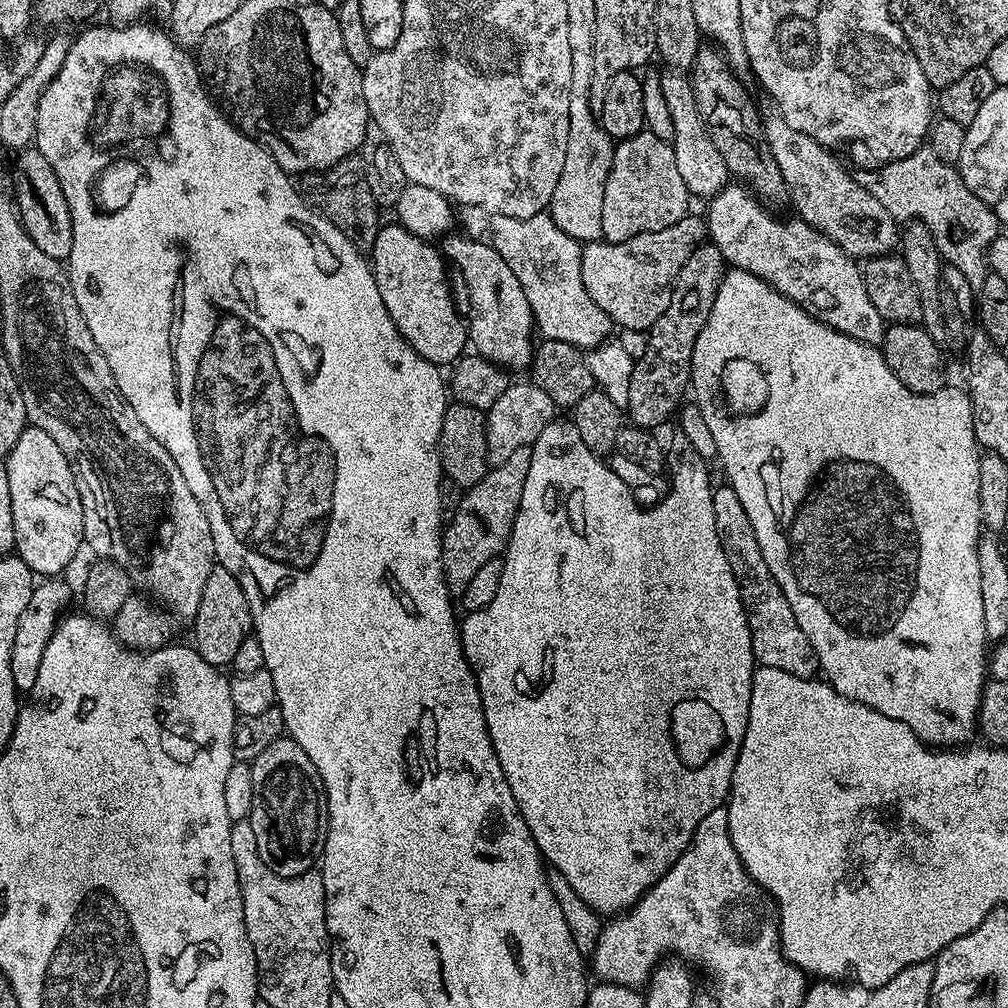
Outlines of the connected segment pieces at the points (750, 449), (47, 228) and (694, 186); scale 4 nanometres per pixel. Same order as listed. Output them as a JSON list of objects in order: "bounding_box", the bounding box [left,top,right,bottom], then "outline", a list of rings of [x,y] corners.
[{"bounding_box":[690,268,986,746],"outline":[[[732,268],[725,271],[724,280],[720,284],[720,294],[714,302],[714,310],[710,310],[710,318],[706,318],[706,326],[702,326],[702,334],[694,342],[692,351],[692,378],[690,381],[690,392],[694,397],[694,403],[702,412],[702,418],[710,429],[711,437],[716,447],[715,459],[724,467],[724,476],[727,487],[738,494],[738,502],[742,502],[747,516],[750,518],[750,526],[754,526],[754,538],[758,538],[758,550],[762,550],[762,558],[766,558],[766,566],[770,566],[770,574],[774,582],[786,594],[786,602],[790,602],[790,610],[794,610],[794,618],[798,618],[798,626],[802,626],[802,634],[810,638],[810,646],[814,646],[814,654],[820,663],[820,672],[823,679],[832,685],[832,689],[842,694],[846,699],[854,702],[862,702],[867,708],[878,710],[895,720],[906,722],[914,730],[919,740],[923,740],[929,746],[960,746],[968,740],[978,728],[978,717],[980,714],[980,699],[984,693],[986,683],[986,637],[982,626],[982,593],[980,586],[980,575],[978,574],[978,538],[982,534],[982,523],[979,508],[979,462],[982,449],[976,435],[974,434],[974,422],[972,421],[972,403],[967,391],[963,387],[951,388],[945,386],[930,394],[918,394],[911,392],[890,370],[890,366],[884,360],[883,351],[879,347],[863,344],[822,322],[818,322],[806,310],[802,310],[790,298],[783,296],[774,286],[770,286],[762,278],[750,274],[746,270]]]},{"bounding_box":[10,146,74,262],"outline":[[[34,146],[19,149],[15,153],[16,165],[10,168],[10,191],[14,197],[16,211],[20,223],[34,238],[34,246],[50,258],[64,262],[70,254],[70,246],[74,246],[70,206],[66,202],[66,194],[62,194],[62,186],[58,186],[58,174],[46,162],[46,157]]]},{"bounding_box":[659,70,730,197],"outline":[[[664,70],[659,77],[662,98],[666,98],[670,118],[674,121],[674,138],[670,143],[674,150],[674,162],[678,162],[678,175],[682,177],[682,182],[686,182],[689,197],[716,196],[730,182],[728,167],[726,162],[722,162],[722,154],[718,154],[714,142],[710,142],[710,134],[706,134],[706,126],[702,126],[702,118],[698,118],[698,102],[694,102],[691,79],[680,70]]]}]

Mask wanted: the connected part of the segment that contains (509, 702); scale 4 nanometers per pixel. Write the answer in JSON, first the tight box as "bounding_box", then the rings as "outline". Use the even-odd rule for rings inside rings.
{"bounding_box":[458,419,757,918],"outline":[[[552,419],[530,445],[530,474],[526,474],[522,502],[514,518],[508,546],[502,553],[504,565],[498,594],[494,594],[490,606],[467,613],[458,627],[464,657],[476,675],[494,754],[541,857],[570,882],[574,894],[578,894],[582,902],[589,904],[601,917],[612,918],[635,906],[670,871],[688,849],[694,830],[698,830],[698,822],[727,801],[734,766],[746,734],[752,674],[757,663],[752,656],[750,626],[738,582],[734,570],[730,570],[730,562],[726,562],[714,526],[714,484],[708,481],[709,461],[694,450],[686,434],[677,431],[672,440],[672,456],[670,452],[670,491],[658,504],[641,506],[630,494],[626,482],[582,442],[573,421],[560,419]]]}

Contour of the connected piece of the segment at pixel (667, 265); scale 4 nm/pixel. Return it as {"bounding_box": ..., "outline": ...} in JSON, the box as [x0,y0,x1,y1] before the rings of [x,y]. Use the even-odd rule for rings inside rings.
{"bounding_box":[580,214,706,333],"outline":[[[695,214],[683,216],[674,226],[666,226],[666,230],[654,230],[650,234],[638,234],[626,242],[588,242],[583,245],[580,257],[582,258],[582,282],[586,286],[586,294],[594,298],[598,306],[612,319],[617,329],[629,328],[632,332],[647,333],[648,329],[662,318],[662,310],[670,306],[670,294],[672,293],[672,282],[676,279],[678,270],[694,254],[698,245],[705,243],[706,224]]]}

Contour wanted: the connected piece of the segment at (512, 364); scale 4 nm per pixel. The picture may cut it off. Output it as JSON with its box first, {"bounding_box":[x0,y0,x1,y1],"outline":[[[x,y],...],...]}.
{"bounding_box":[438,234,534,370],"outline":[[[448,234],[439,241],[438,247],[447,263],[452,264],[460,271],[460,276],[464,279],[464,288],[468,291],[468,316],[466,312],[466,327],[471,347],[479,355],[485,356],[490,362],[500,365],[505,370],[512,368],[527,369],[532,362],[534,351],[534,321],[530,302],[526,302],[526,293],[522,290],[522,285],[514,275],[514,270],[506,266],[502,254],[490,246],[486,246],[480,240],[470,238],[466,234]]]}

